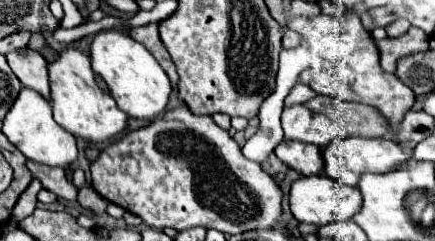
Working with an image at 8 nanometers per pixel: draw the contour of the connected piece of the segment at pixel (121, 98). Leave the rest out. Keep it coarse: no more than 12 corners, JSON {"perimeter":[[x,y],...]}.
{"perimeter":[[97,33],[93,71],[119,109],[153,121],[169,77],[127,33]]}

